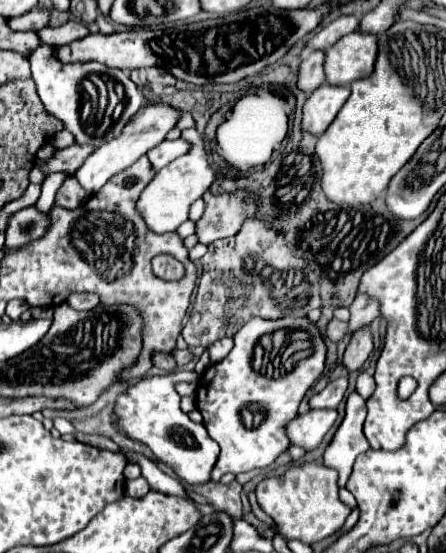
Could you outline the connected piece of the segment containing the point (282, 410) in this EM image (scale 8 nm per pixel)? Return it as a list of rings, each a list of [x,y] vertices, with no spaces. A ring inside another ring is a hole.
[[[253,318],[233,336],[233,340],[235,346],[231,348],[227,358],[217,364],[211,364],[203,372],[195,394],[195,404],[203,416],[203,426],[207,428],[209,436],[221,446],[221,454],[211,470],[211,482],[219,482],[219,478],[227,472],[239,474],[239,472],[271,466],[279,458],[279,454],[289,448],[285,436],[285,424],[297,416],[299,402],[325,370],[323,336],[315,328],[315,324],[311,324],[307,318],[279,318],[279,320]],[[277,330],[305,330],[309,334],[313,352],[311,356],[299,360],[291,372],[279,378],[269,378],[261,370],[255,370],[253,356],[259,338],[273,334]],[[247,404],[259,404],[263,408],[263,420],[257,428],[247,428],[239,416],[239,410],[245,408]]]

